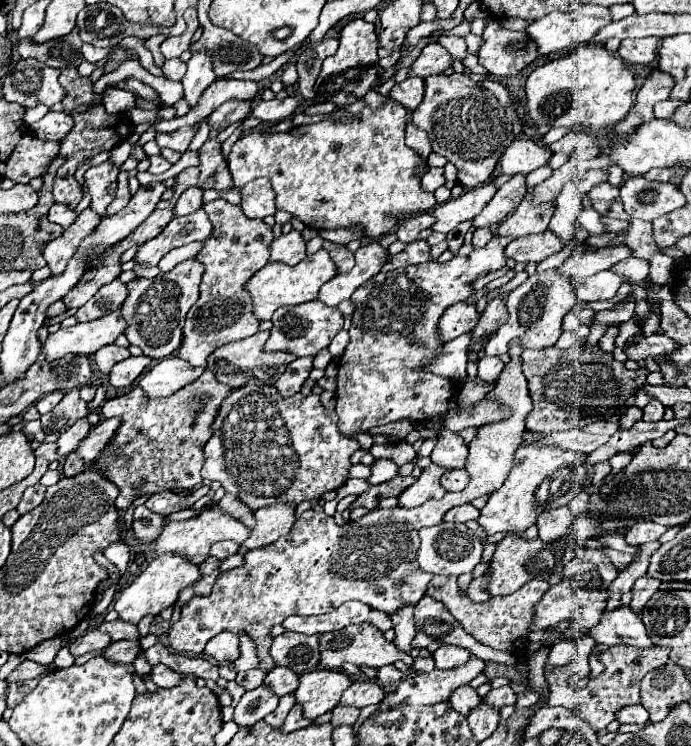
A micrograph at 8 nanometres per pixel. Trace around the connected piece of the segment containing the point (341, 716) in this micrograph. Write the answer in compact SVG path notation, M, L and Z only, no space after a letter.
M337 706L337 708L333 708L333 718L331 718L331 726L333 728L337 728L337 726L343 726L343 724L355 724L355 720L357 720L357 716L359 716L359 712L361 710L357 710L357 708L341 708L341 706Z

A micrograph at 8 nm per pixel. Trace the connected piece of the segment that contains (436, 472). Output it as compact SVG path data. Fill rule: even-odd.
M435 464L427 466L421 472L421 476L415 480L415 484L405 488L403 494L397 498L399 506L401 508L415 508L415 506L425 504L429 498L443 498L445 490L439 484L439 478L443 472L445 472L445 468L441 468L441 466L435 466Z

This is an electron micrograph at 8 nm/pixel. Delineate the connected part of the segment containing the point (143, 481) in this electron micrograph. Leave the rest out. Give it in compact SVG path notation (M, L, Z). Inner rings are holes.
M205 370L195 382L167 398L149 398L139 386L135 386L123 396L105 400L101 416L121 418L121 426L105 450L91 462L91 468L119 488L115 500L117 510L125 512L139 496L171 490L175 486L193 488L201 484L199 472L203 466L203 446L209 436L213 436L215 416L231 392L233 388L217 382L213 372Z

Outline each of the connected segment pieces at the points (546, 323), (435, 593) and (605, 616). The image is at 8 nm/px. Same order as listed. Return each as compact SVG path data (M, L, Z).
M555 268L541 274L531 274L521 286L517 286L507 298L507 322L489 336L485 344L485 354L499 356L507 352L507 346L513 338L521 338L525 348L547 348L553 346L561 334L561 318L577 302L575 290L567 276L559 276Z
M433 576L427 594L441 600L447 610L459 620L459 624L481 644L487 644L495 650L509 652L509 654L523 654L527 648L527 634L533 626L535 616L535 604L543 598L543 594L549 590L549 584L545 580L529 580L525 586L521 586L517 592L509 596L495 596L489 598L483 604L473 604L467 596L463 596L457 588L457 578L453 576Z
M621 606L613 612L605 610L601 614L601 620L595 628L587 632L591 638L595 638L597 644L607 644L607 646L617 646L617 644L627 644L635 648L651 648L653 642L647 636L645 624L629 606Z

